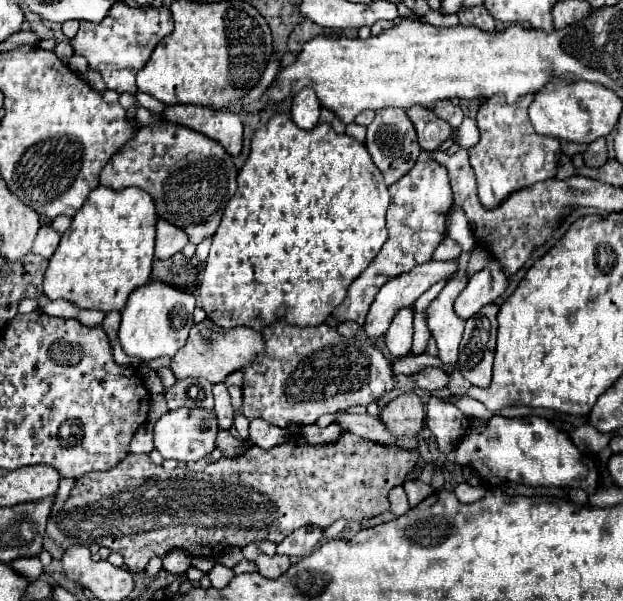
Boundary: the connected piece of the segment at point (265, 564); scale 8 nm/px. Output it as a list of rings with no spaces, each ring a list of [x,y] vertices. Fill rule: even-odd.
[[[260,554],[260,558],[256,560],[256,566],[258,566],[262,576],[266,576],[270,580],[276,580],[278,576],[282,576],[290,568],[290,558],[280,556],[280,554],[274,554],[274,556]]]

